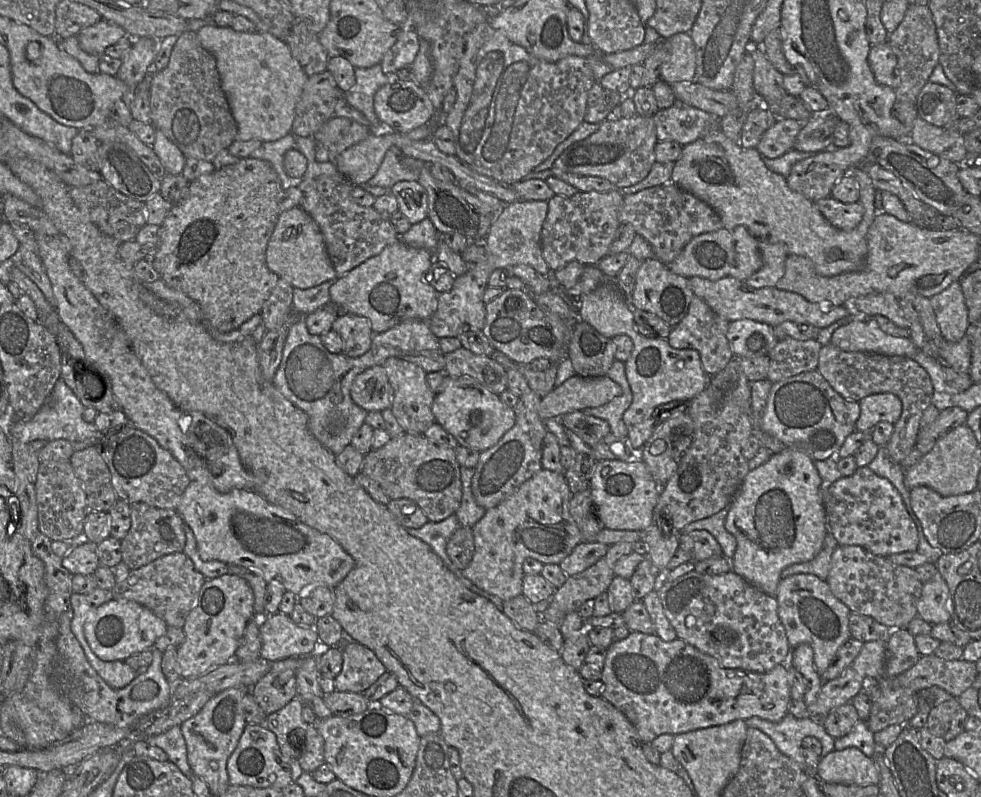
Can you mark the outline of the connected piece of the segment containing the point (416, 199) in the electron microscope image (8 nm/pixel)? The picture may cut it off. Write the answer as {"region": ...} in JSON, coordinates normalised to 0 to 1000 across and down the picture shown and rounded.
{"region":[[[407,227],[397,241],[405,250],[407,265],[420,282],[436,272],[436,242],[426,227]]]}

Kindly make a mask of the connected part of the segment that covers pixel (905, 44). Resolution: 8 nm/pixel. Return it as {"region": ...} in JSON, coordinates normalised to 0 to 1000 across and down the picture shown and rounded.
{"region":[[[927,6],[920,25],[910,39],[905,53],[914,72],[917,105],[912,113],[913,125],[935,132],[936,119],[957,80],[957,54],[954,33],[946,6]]]}

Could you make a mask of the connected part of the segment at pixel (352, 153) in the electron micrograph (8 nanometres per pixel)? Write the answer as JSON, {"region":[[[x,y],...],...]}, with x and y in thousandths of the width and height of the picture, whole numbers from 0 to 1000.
{"region":[[[439,148],[439,152],[416,166],[393,169],[378,167],[370,177],[349,191],[339,203],[345,215],[359,231],[374,231],[384,217],[397,186],[417,179],[419,176],[440,174],[444,159]]]}

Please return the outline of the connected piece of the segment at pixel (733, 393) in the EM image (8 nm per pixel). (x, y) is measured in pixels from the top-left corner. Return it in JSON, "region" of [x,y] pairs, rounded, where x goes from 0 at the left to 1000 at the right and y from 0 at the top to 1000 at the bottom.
{"region":[[[747,448],[747,450],[740,458],[740,460],[737,464],[724,472],[722,484],[719,487],[719,489],[714,494],[712,494],[708,499],[706,499],[701,506],[701,519],[707,531],[707,551],[703,562],[700,565],[699,570],[694,576],[690,591],[687,593],[687,596],[682,601],[682,604],[677,610],[673,611],[671,630],[667,639],[666,654],[673,661],[678,661],[679,670],[680,670],[680,664],[681,666],[689,665],[693,668],[699,659],[703,657],[704,655],[724,649],[732,644],[733,641],[735,641],[740,635],[744,635],[744,631],[747,624],[753,615],[759,597],[765,591],[762,577],[760,577],[760,575],[756,571],[756,560],[758,558],[760,552],[767,546],[767,542],[768,542],[767,527],[766,527],[766,517],[767,517],[766,499],[767,499],[766,479],[758,471],[753,455],[753,450]]]}

